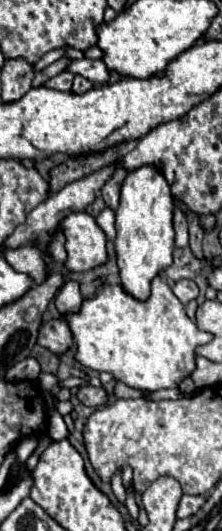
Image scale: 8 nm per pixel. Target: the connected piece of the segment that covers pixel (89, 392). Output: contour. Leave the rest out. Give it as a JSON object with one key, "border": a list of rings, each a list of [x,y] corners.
{"border":[[[82,385],[78,391],[78,399],[88,405],[88,407],[100,407],[108,401],[108,393],[100,387],[92,387],[92,385]]]}

